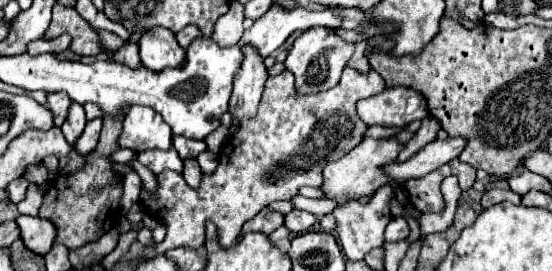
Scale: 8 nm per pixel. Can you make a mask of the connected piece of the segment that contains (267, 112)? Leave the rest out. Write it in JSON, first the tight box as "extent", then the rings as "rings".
{"extent":[139,67,385,253],"rings":[[[353,67],[343,69],[341,81],[333,89],[315,95],[299,95],[293,85],[293,75],[287,69],[275,77],[269,75],[257,115],[241,121],[239,131],[223,145],[217,169],[211,175],[203,175],[199,189],[189,187],[173,171],[157,175],[155,193],[141,187],[139,205],[167,225],[167,235],[153,253],[165,253],[181,245],[201,249],[205,245],[205,221],[209,217],[217,225],[219,245],[231,247],[241,235],[243,223],[263,207],[273,201],[293,199],[301,187],[321,187],[323,167],[341,159],[363,141],[367,125],[355,111],[357,101],[377,95],[383,89],[385,81],[379,73],[359,73]]]}

